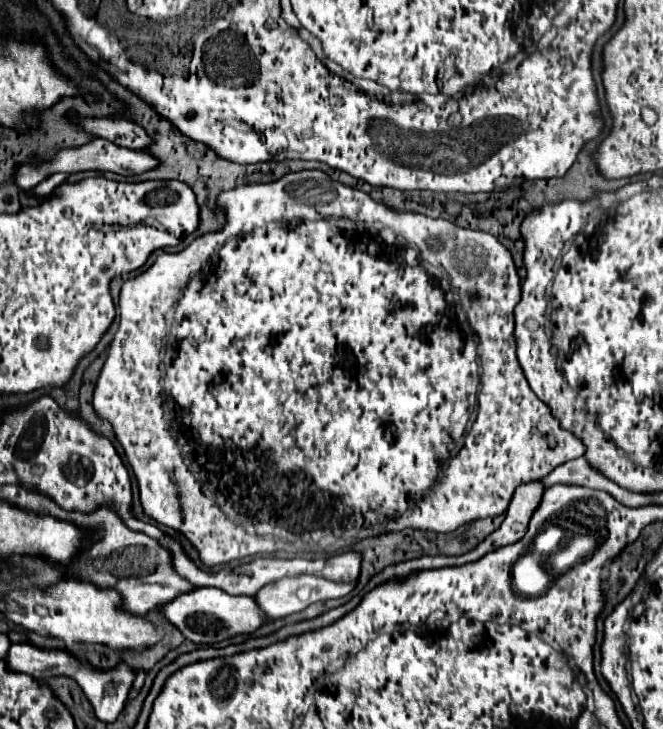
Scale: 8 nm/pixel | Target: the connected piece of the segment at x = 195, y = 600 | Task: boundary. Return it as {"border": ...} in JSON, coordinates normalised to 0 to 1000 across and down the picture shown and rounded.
{"border":[[[321,805],[273,813],[261,824],[237,830],[237,838],[291,882],[330,882],[360,868],[382,868],[403,852],[400,844],[388,835],[385,819],[354,819]]]}

